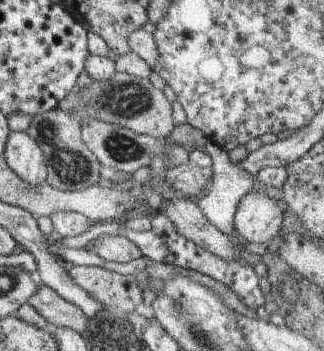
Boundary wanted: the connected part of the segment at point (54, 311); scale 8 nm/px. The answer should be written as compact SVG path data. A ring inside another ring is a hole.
M39 282L37 290L30 296L27 303L38 311L47 321L48 325L70 328L77 331L80 335L84 329L87 328L89 319L84 315L84 312L72 302L66 301L63 297L60 297L54 289L50 289L46 284Z

